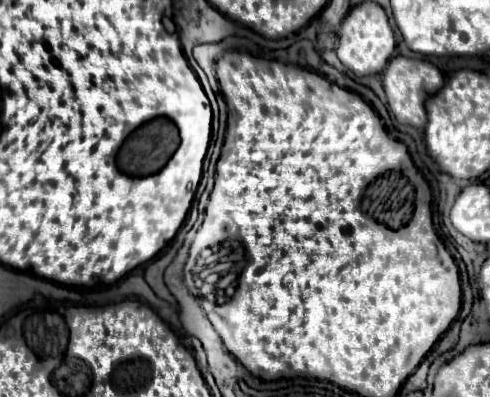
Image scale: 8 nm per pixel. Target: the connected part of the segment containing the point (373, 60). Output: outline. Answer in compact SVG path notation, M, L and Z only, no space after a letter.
M365 1L365 3L353 7L341 23L339 47L337 47L339 61L349 71L353 71L357 77L375 75L385 69L393 51L395 51L395 35L393 35L393 29L389 27L389 21L387 21L383 7L377 5L375 1Z

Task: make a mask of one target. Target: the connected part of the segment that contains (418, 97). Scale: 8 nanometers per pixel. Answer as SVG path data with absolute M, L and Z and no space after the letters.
M397 55L389 61L387 69L383 71L383 89L387 95L387 103L391 113L399 123L411 125L411 127L425 127L427 125L427 113L425 113L425 101L435 95L443 87L443 75L441 71L423 59L409 59L403 55Z

